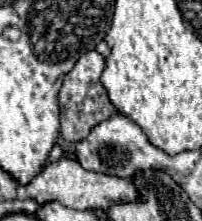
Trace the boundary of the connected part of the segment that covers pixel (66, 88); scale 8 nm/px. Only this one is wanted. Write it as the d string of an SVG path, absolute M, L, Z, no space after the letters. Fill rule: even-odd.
M87 51L85 55L79 57L75 67L65 75L59 91L59 109L61 109L61 135L67 141L73 141L73 143L81 141L81 137L89 135L89 129L93 129L93 125L117 113L117 109L107 97L105 87L99 81L103 69L105 69L105 59L97 51Z

